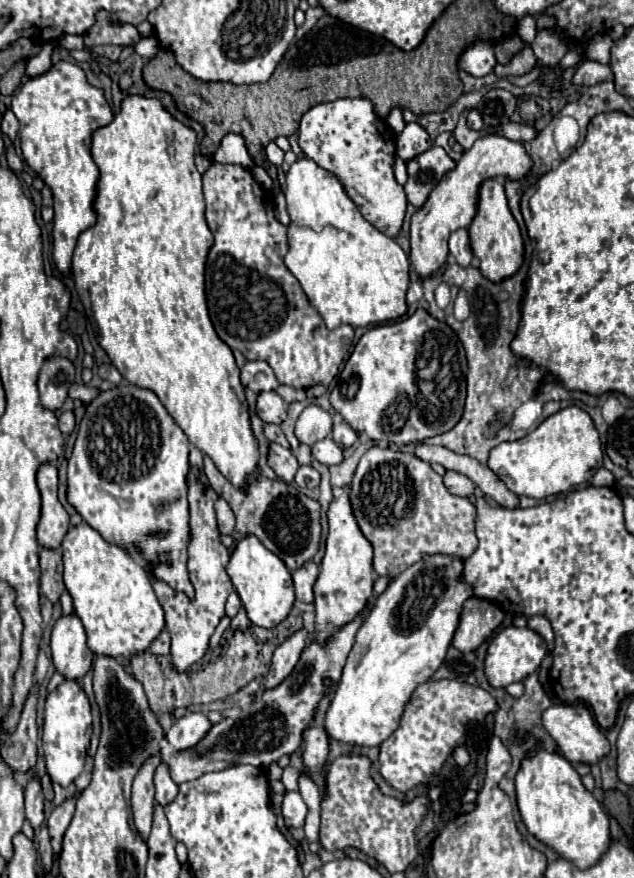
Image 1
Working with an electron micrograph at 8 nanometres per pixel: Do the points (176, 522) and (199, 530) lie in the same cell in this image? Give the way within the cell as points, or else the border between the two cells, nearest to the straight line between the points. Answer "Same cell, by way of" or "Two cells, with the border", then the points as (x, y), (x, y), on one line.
Two cells, with the border (192, 584), (190, 582), (187, 569), (187, 543), (189, 543), (189, 504), (187, 499), (187, 475), (189, 475), (189, 469)

